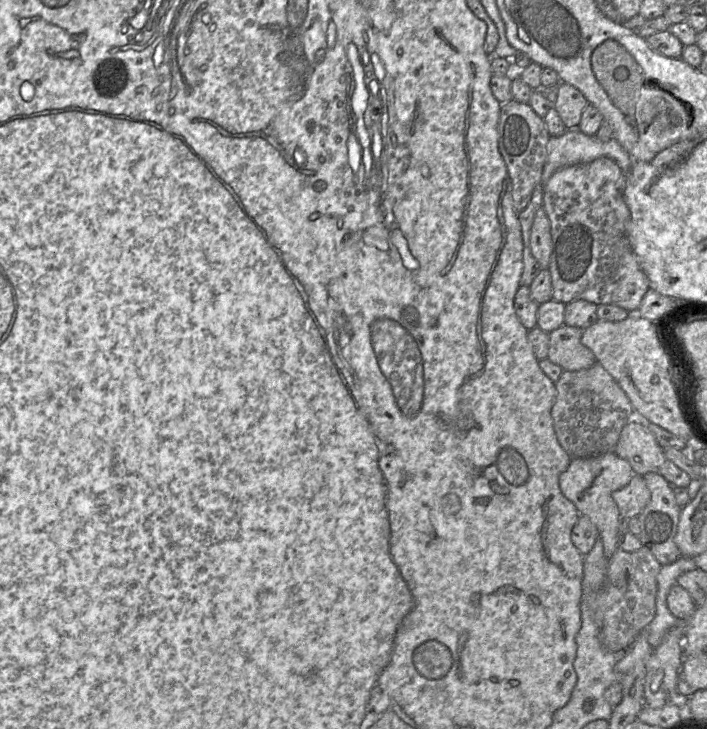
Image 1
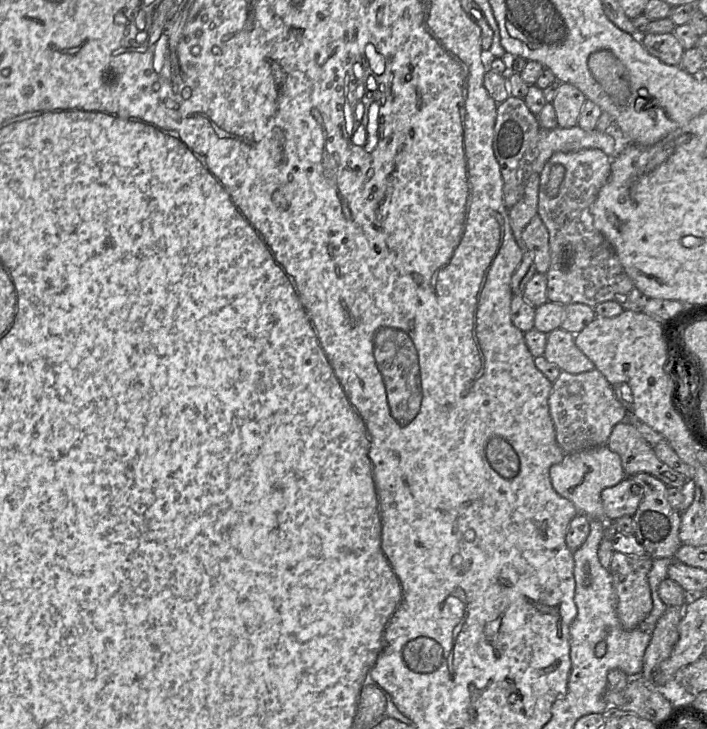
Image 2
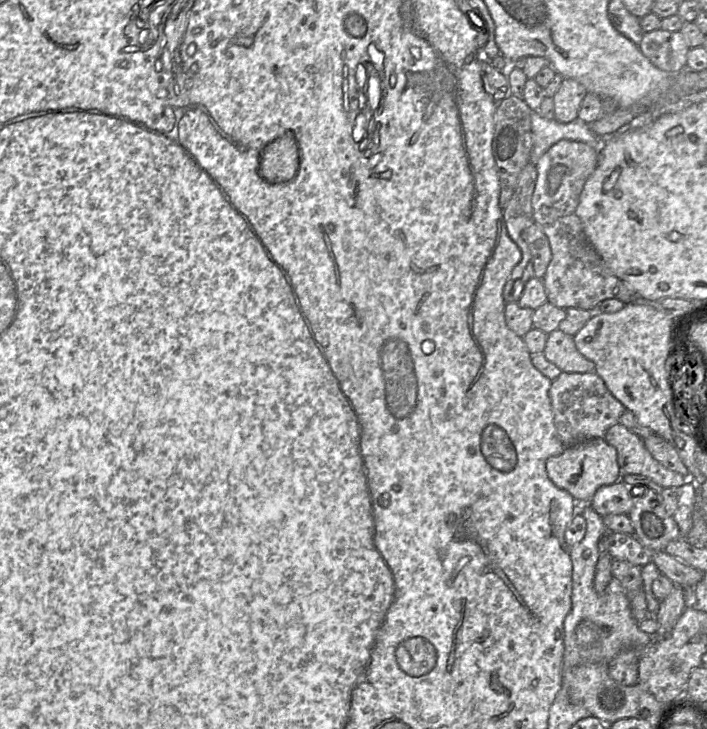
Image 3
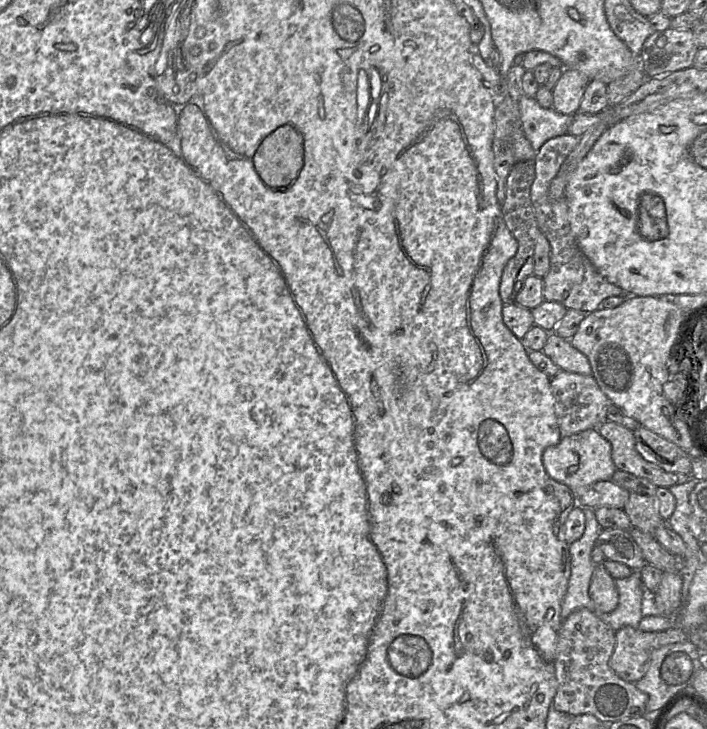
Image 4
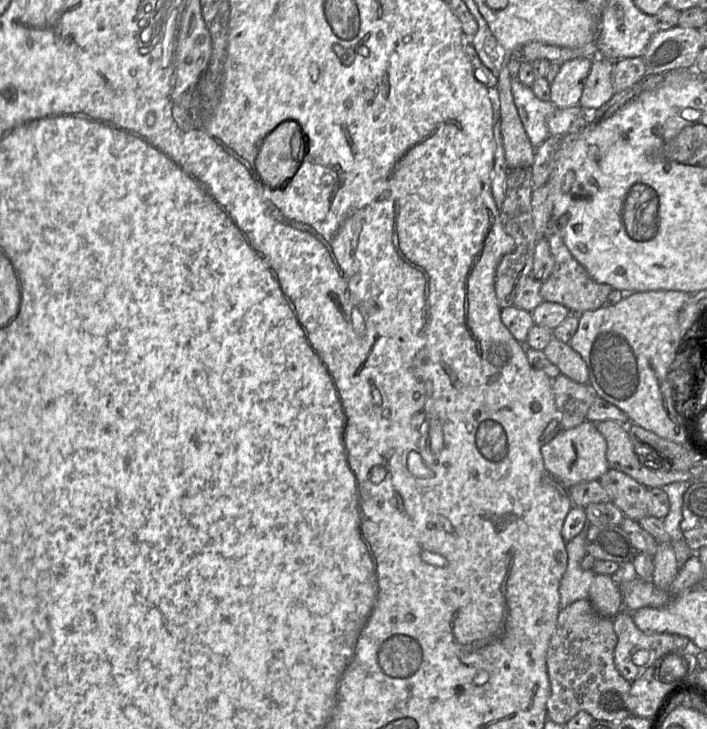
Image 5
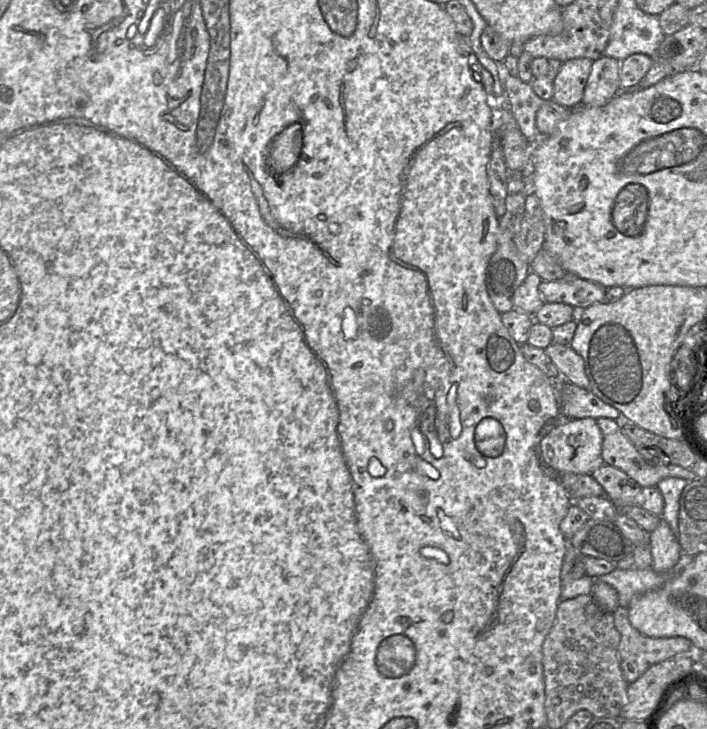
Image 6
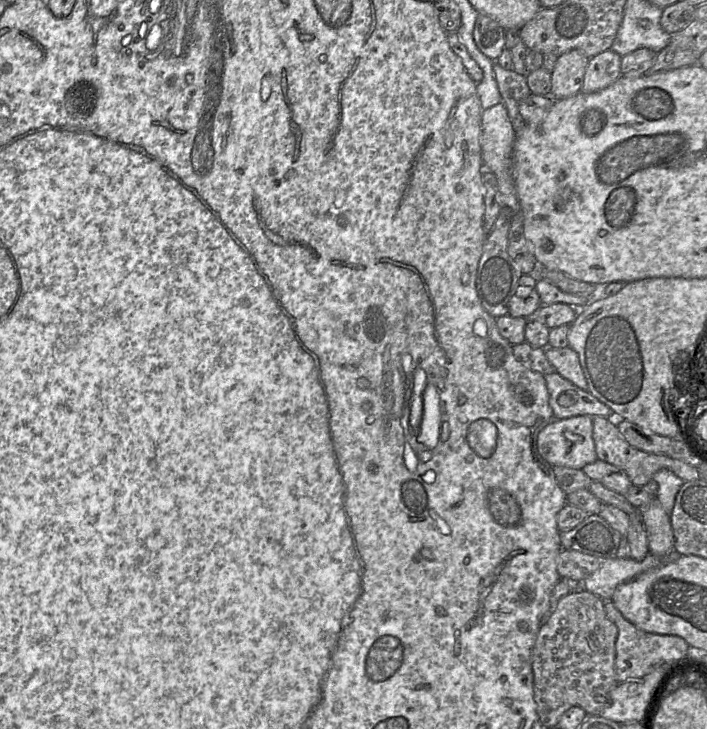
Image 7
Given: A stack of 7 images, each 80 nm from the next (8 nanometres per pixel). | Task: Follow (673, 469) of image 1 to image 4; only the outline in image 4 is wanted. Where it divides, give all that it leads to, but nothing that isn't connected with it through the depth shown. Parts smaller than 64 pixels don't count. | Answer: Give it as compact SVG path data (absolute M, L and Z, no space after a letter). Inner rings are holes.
M606 421L597 428L612 448L612 460L617 470L644 478L657 487L669 488L688 482L690 474L672 473L646 461L636 449L633 431L615 422Z

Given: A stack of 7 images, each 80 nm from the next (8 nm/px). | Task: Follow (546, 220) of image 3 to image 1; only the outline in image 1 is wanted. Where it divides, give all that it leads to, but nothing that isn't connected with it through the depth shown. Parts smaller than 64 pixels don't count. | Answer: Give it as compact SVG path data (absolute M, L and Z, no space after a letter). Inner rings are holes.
M600 157L586 164L563 167L557 170L544 185L542 207L550 222L552 238L552 253L548 266L548 270L551 274L552 299L564 304L569 304L574 300L586 300L598 306L615 305L625 309L629 313L637 313L643 297L650 289L650 284L647 275L639 265L628 237L630 211L624 199L625 185L626 174L621 170L618 164L609 157Z

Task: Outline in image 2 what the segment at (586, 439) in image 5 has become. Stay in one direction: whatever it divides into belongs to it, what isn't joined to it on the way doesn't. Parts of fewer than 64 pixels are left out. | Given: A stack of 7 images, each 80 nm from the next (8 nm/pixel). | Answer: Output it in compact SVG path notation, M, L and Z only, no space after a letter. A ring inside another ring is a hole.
M607 445L576 453L566 453L564 459L550 468L551 484L562 497L571 501L579 513L590 519L608 523L601 499L601 492L613 487L627 477L620 456Z

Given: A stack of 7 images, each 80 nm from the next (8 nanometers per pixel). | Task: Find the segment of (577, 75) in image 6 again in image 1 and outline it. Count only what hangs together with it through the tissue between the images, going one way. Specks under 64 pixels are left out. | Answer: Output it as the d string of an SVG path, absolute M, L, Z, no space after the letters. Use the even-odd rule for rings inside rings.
M560 82L554 108L567 130L578 129L582 113L588 104L585 96L577 88Z

